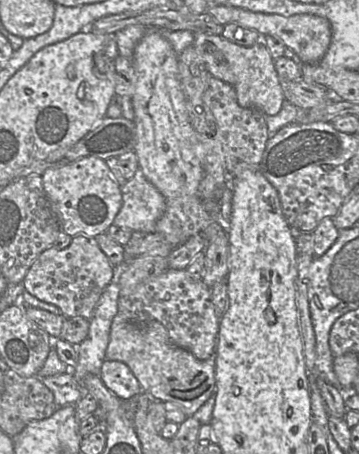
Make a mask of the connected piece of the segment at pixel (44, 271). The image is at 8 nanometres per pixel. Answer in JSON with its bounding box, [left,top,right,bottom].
[22,235,113,320]

